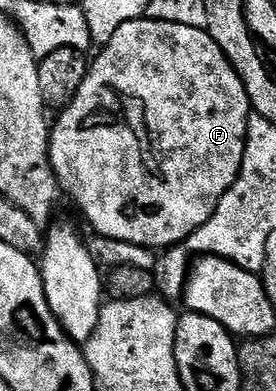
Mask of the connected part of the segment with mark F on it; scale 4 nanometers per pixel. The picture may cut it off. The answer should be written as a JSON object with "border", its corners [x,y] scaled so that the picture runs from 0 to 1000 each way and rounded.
{"border":[[[522,41],[467,61],[438,61],[438,72],[409,82],[409,102],[395,102],[395,113],[370,120],[355,136],[319,166],[308,215],[293,215],[279,246],[264,246],[250,269],[203,299],[214,302],[203,312],[196,304],[178,332],[185,425],[214,458],[214,483],[239,504],[246,496],[272,514],[275,532],[315,555],[315,578],[366,606],[402,609],[409,616],[460,616],[558,645],[645,629],[699,593],[714,593],[728,573],[757,565],[822,483],[859,460],[888,399],[895,307],[917,289],[909,258],[888,235],[888,215],[873,215],[873,194],[859,194],[815,133],[786,123],[772,92],[746,77],[685,72],[670,61],[576,56],[562,46]]]}

